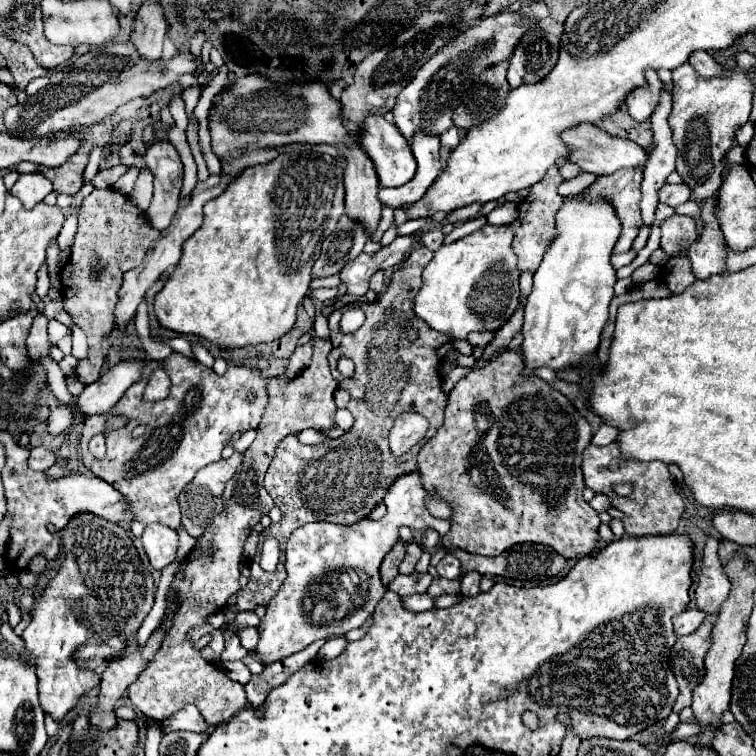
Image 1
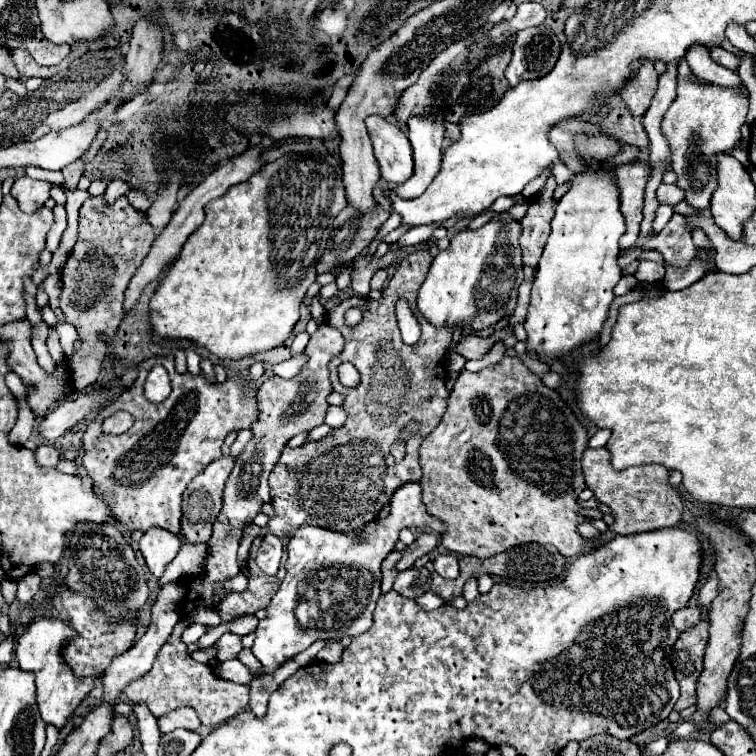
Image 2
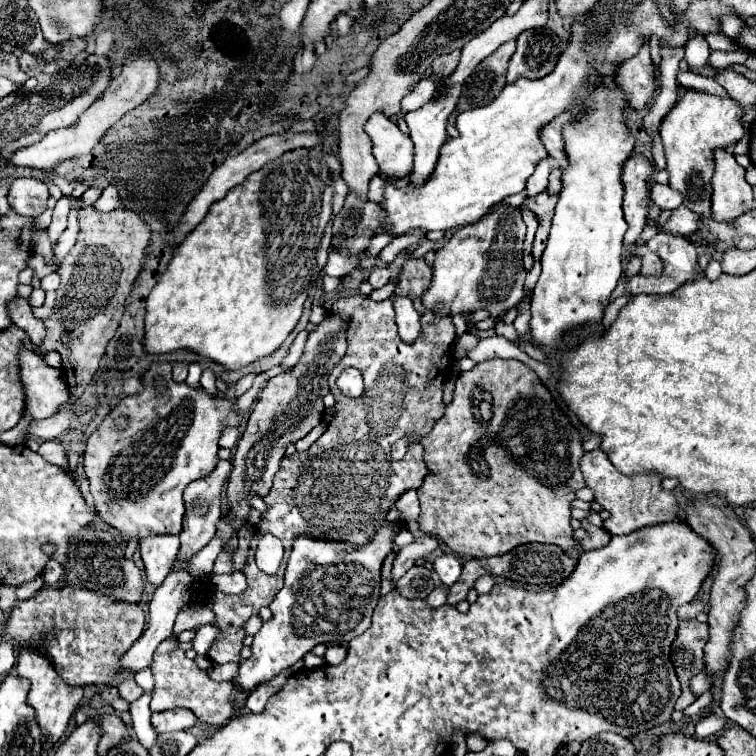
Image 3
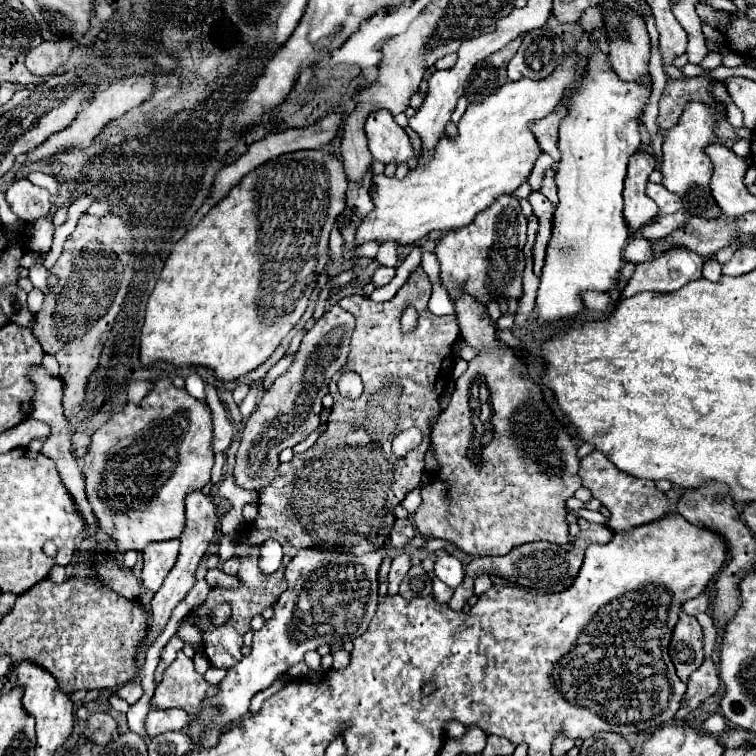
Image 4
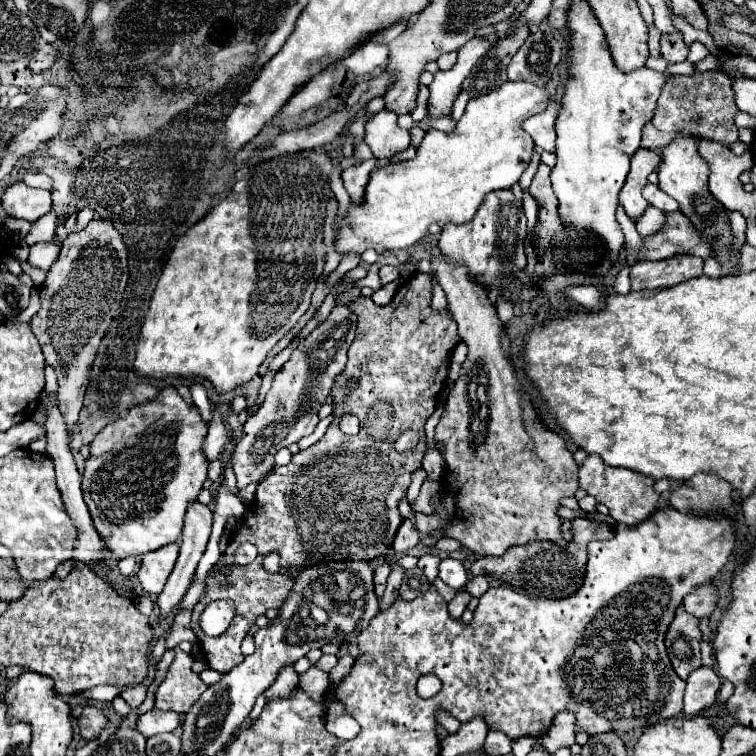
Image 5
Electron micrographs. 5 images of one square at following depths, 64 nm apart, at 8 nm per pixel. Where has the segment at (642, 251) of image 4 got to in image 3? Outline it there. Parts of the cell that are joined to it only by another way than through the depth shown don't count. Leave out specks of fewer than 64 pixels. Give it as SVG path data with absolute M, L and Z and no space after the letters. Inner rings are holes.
M640 246L640 248L634 250L634 254L642 258L642 268L640 268L638 274L642 274L642 276L660 276L662 260L654 252L650 252L646 246Z

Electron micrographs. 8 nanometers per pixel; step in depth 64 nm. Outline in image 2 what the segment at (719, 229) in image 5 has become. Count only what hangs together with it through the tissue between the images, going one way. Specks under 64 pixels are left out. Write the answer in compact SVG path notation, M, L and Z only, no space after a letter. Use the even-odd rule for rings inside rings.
M682 60L678 64L676 98L664 116L662 132L670 142L672 170L678 174L678 186L686 192L686 202L698 210L706 210L718 184L718 154L730 152L740 140L740 126L748 114L748 92L744 86L724 88L718 84L698 84L690 76L692 70Z

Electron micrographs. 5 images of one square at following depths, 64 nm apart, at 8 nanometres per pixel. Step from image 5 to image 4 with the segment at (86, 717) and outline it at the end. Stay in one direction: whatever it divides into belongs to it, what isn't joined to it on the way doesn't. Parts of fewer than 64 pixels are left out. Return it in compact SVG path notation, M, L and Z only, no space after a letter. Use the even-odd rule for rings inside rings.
M98 712L98 714L90 714L86 720L86 736L94 742L94 744L108 744L114 738L114 730L118 730L116 720L106 714L106 712Z

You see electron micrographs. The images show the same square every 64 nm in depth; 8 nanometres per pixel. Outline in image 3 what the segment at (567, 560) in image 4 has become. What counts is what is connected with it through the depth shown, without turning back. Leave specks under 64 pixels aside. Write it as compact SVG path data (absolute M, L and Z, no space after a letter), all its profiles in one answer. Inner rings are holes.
M582 520L582 526L588 530L588 536L582 540L582 548L584 550L592 550L592 548L606 546L610 542L610 538L612 538L604 528L596 528L596 526L588 524L586 520ZM522 544L502 556L494 556L494 558L472 558L466 560L462 564L462 576L456 584L448 586L448 604L456 606L460 600L466 598L468 590L472 588L472 584L482 576L482 574L492 574L492 576L504 576L510 578L514 582L522 582L522 584L536 584L536 586L558 586L562 584L568 574L574 570L576 566L576 556L568 556L566 552L562 552L558 546L552 544Z

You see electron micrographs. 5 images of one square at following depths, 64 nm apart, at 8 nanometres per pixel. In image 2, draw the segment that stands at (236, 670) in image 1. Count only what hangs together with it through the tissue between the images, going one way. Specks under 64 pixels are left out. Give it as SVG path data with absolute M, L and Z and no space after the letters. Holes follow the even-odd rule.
M236 658L236 660L222 662L222 664L216 668L216 674L218 674L220 678L232 680L232 682L236 682L236 684L250 684L250 680L252 680L250 670L246 668L238 658Z

